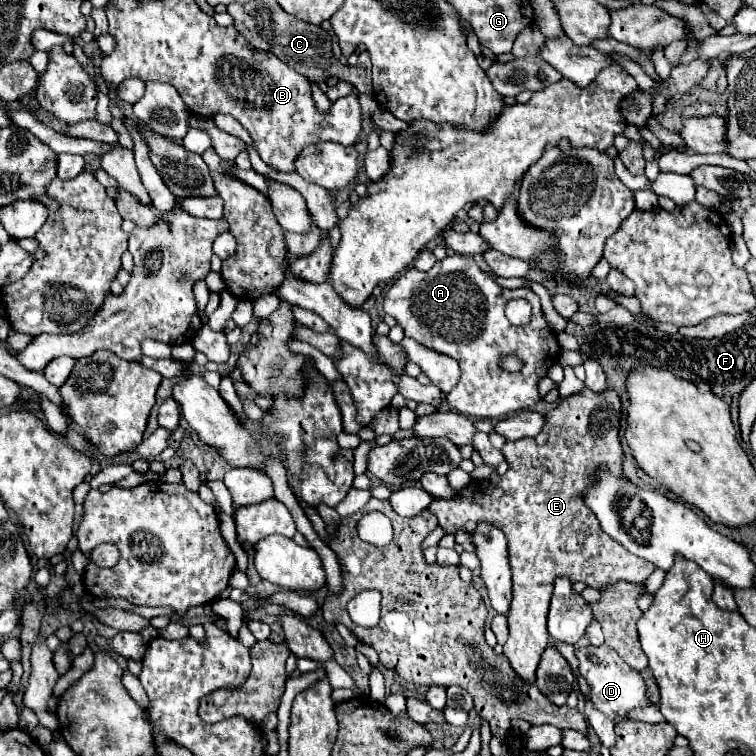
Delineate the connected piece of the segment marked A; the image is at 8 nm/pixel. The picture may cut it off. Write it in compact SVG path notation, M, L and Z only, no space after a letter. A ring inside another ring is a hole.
M446 256L428 272L406 268L384 296L384 312L396 318L408 338L430 350L438 350L460 364L462 376L458 388L446 394L446 402L454 412L464 416L502 418L508 412L532 408L542 400L538 382L560 358L560 344L542 314L540 298L528 288L500 288L478 268L472 256ZM512 298L524 298L532 304L530 324L512 326L508 322L504 306ZM504 354L518 354L526 366L516 374L500 370L498 360Z

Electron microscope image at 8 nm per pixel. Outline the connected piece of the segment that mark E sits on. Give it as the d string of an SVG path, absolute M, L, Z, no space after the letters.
M584 388L544 414L546 424L538 436L504 444L504 460L510 468L498 486L488 480L472 480L454 498L434 500L428 508L448 534L454 534L458 528L472 532L484 520L506 534L514 596L508 612L510 636L504 644L504 656L526 680L534 680L540 656L550 642L546 614L554 578L566 576L572 582L600 588L618 580L644 582L656 568L604 534L596 514L584 506L588 472L608 466L616 478L624 478L624 450L618 436L620 416L622 404L614 390L596 394Z

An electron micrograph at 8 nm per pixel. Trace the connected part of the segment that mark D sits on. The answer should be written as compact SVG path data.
M584 646L576 652L576 658L580 662L580 674L586 678L590 686L588 702L598 712L608 716L614 724L622 720L630 720L628 712L636 708L652 706L648 700L648 684L642 678L642 674L632 670L626 662L622 662L622 658L616 652L612 652L608 646Z

